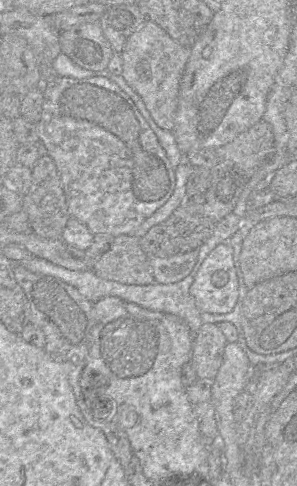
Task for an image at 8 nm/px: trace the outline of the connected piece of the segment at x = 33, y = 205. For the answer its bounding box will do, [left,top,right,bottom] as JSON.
[23,155,70,239]

